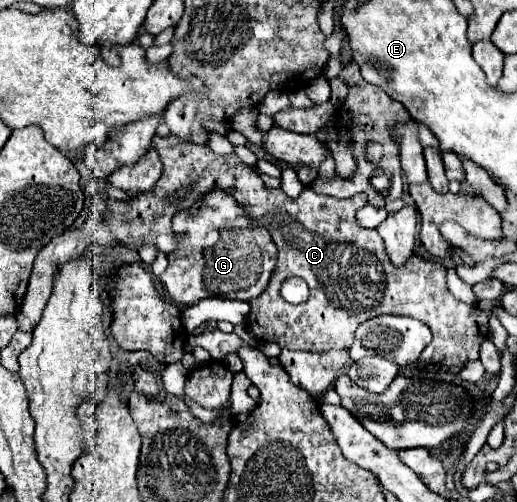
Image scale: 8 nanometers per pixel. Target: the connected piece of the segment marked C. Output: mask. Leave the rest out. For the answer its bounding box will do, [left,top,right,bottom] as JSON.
[16,137,490,367]

